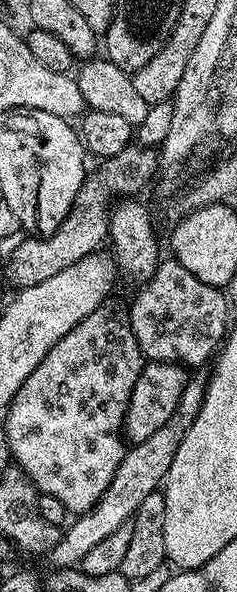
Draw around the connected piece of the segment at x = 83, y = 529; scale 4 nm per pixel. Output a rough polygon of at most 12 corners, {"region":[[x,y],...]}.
{"region":[[189,376],[176,410],[133,444],[91,511],[61,532],[58,569],[133,520],[166,482],[192,429],[207,376]]}

